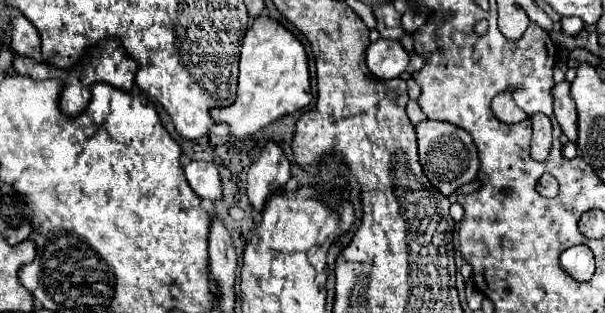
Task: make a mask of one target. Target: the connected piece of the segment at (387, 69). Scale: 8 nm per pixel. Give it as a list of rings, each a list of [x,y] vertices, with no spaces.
[[[379,38],[375,44],[371,44],[365,52],[367,68],[381,80],[397,78],[405,72],[409,64],[409,54],[397,40],[383,40]]]

